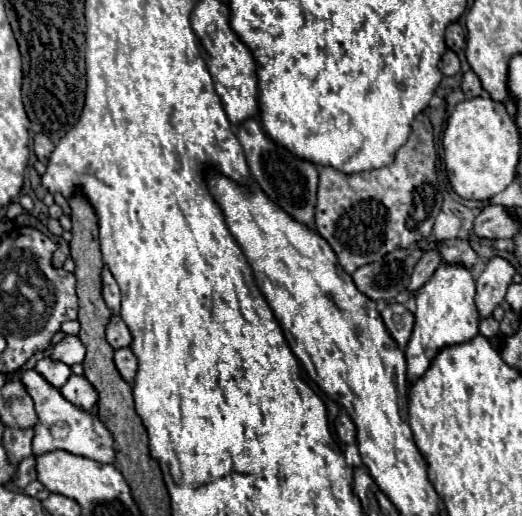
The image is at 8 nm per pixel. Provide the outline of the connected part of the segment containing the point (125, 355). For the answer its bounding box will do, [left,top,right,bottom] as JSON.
[114,347,138,385]

